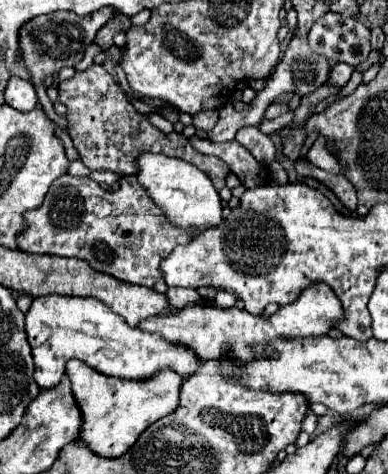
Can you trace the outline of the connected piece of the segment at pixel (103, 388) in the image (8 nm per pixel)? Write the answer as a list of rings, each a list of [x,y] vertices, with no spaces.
[[[69,361],[65,373],[71,379],[73,395],[85,419],[79,441],[97,451],[97,455],[105,457],[123,455],[151,423],[173,413],[179,407],[183,377],[173,369],[161,369],[147,379],[129,381],[101,375],[81,361]]]

